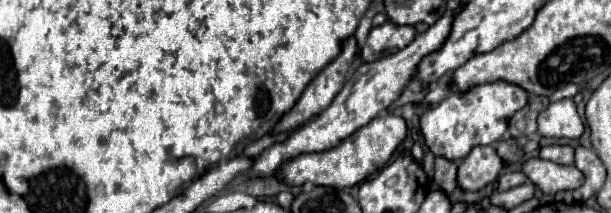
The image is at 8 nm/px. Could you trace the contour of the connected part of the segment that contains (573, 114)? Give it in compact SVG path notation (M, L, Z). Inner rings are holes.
M571 98L549 104L549 108L539 114L537 122L539 122L537 132L541 136L579 140L585 132L585 124L577 114L577 106Z

